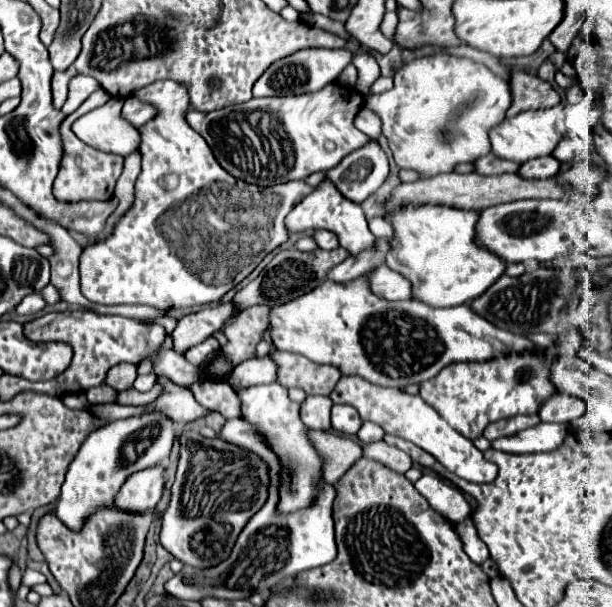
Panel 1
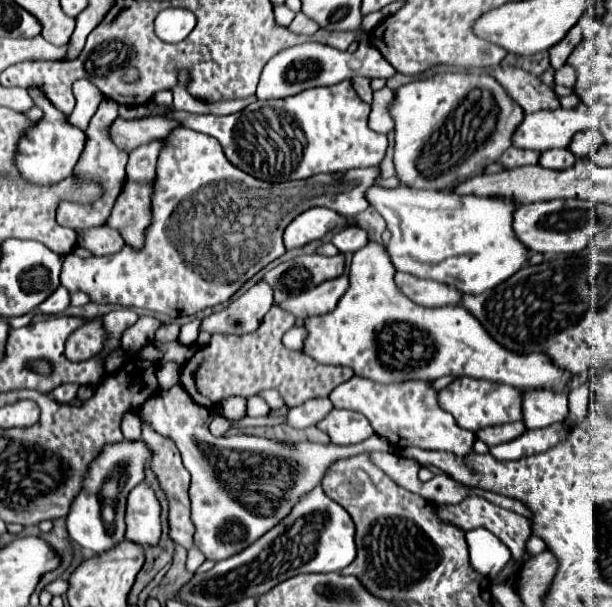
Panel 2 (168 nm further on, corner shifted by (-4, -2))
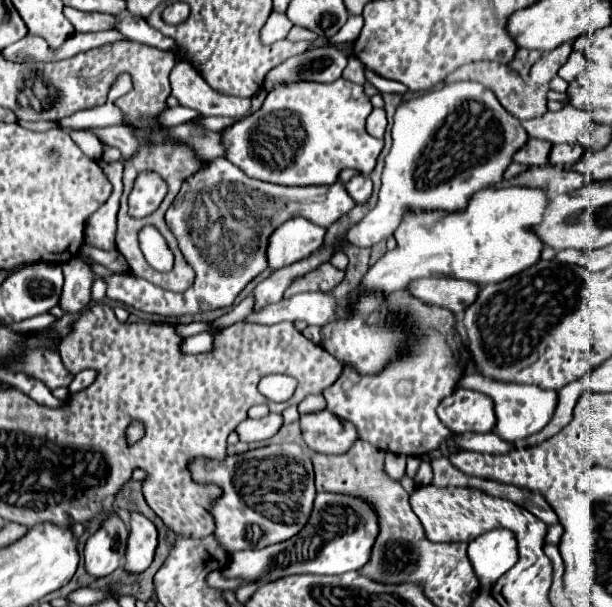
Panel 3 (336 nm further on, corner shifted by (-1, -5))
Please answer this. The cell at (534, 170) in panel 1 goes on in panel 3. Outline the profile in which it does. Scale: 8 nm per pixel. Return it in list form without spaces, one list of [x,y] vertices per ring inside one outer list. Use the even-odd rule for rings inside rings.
[[[578,142],[576,144],[560,144],[560,146],[554,146],[552,152],[550,152],[550,164],[554,166],[570,166],[574,162],[578,162],[584,154],[584,146],[580,146]]]

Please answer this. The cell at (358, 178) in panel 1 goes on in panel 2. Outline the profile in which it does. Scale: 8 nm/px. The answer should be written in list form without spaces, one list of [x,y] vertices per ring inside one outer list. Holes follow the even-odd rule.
[[[179,127],[179,129],[173,129],[171,131],[171,143],[167,143],[167,147],[163,147],[163,151],[159,153],[159,159],[157,159],[157,173],[155,173],[155,195],[151,197],[151,223],[145,231],[145,243],[141,249],[133,249],[129,245],[123,245],[123,249],[119,253],[113,253],[113,255],[107,255],[107,257],[87,257],[87,259],[81,259],[77,255],[67,255],[65,261],[63,261],[63,271],[61,271],[61,285],[67,287],[69,291],[83,291],[89,295],[89,299],[93,303],[113,303],[113,305],[121,305],[121,307],[137,307],[137,309],[149,309],[149,311],[157,311],[157,313],[165,313],[169,317],[189,317],[189,315],[195,315],[207,307],[213,307],[213,305],[219,305],[219,303],[225,303],[229,301],[235,291],[245,283],[249,281],[255,273],[259,273],[265,265],[269,265],[271,261],[275,261],[277,257],[281,257],[285,253],[285,245],[283,245],[283,231],[287,227],[287,223],[291,223],[291,219],[295,219],[295,215],[311,209],[311,207],[329,207],[345,217],[355,217],[357,213],[365,211],[369,207],[367,203],[367,189],[375,185],[375,179],[381,175],[381,169],[379,167],[365,167],[365,169],[351,169],[347,173],[341,175],[339,183],[335,183],[333,187],[335,189],[317,189],[317,175],[305,179],[305,181],[285,181],[285,183],[265,183],[265,181],[259,181],[243,171],[239,171],[237,167],[233,167],[219,141],[191,129],[185,129],[185,127]]]

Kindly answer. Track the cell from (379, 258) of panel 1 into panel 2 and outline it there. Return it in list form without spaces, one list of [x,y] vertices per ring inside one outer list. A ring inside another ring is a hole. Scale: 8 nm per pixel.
[[[339,275],[335,279],[327,279],[325,283],[317,285],[311,291],[305,291],[303,295],[297,295],[295,299],[283,301],[281,307],[291,311],[297,319],[309,315],[323,315],[335,309],[337,301],[347,291],[347,287],[349,287],[349,275]]]

